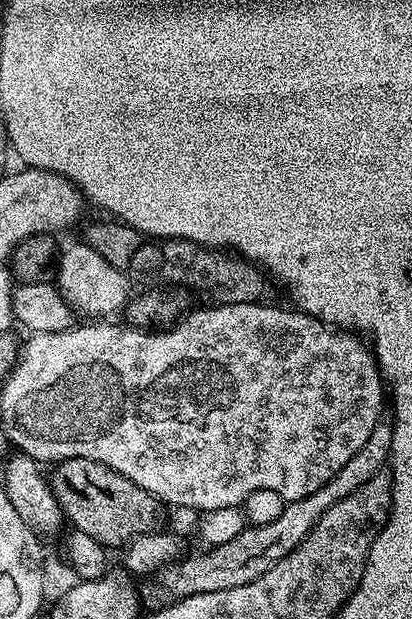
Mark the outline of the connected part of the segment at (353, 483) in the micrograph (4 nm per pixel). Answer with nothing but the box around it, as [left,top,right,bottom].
[156,418,393,601]

